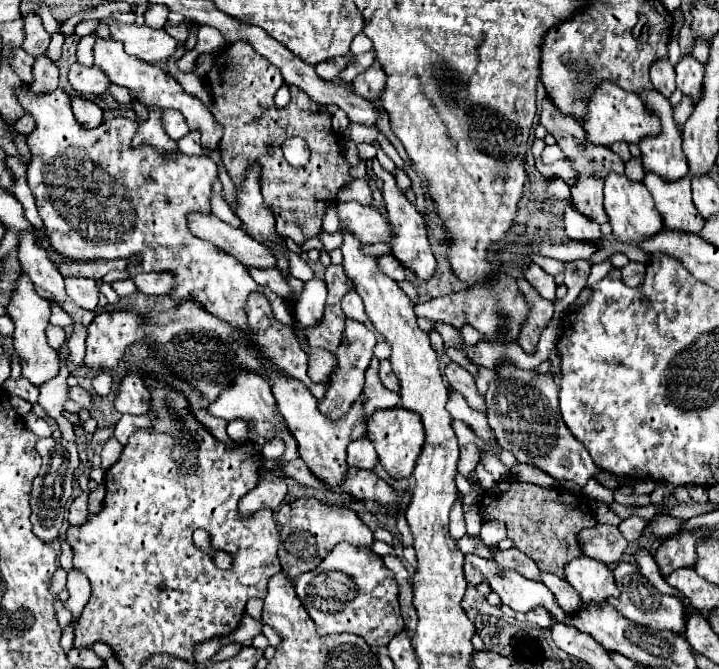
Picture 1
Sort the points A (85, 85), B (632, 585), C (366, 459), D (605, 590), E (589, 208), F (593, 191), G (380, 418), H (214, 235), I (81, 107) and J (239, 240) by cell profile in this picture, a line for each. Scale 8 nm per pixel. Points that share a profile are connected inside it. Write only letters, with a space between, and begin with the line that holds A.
A
B
C
D
E F
G
H J
I

